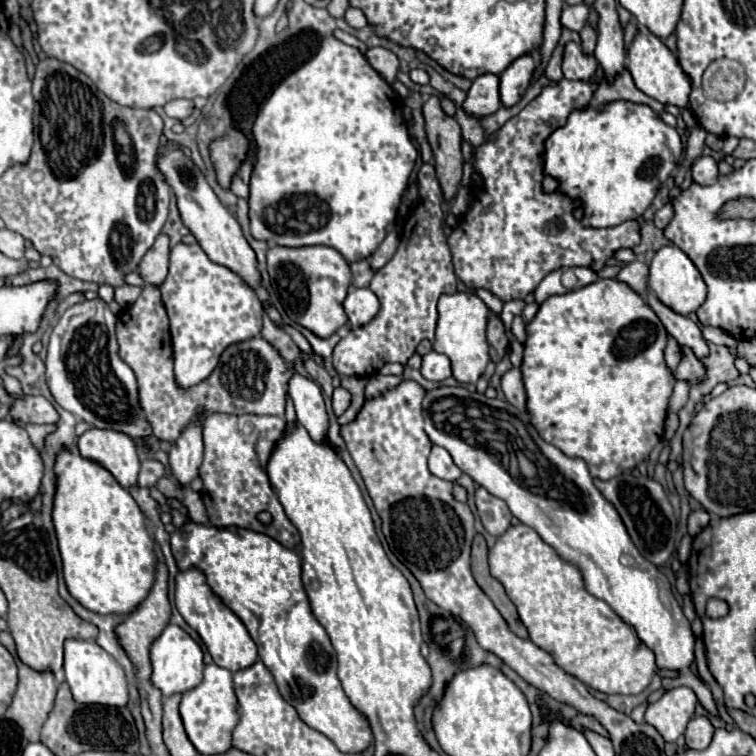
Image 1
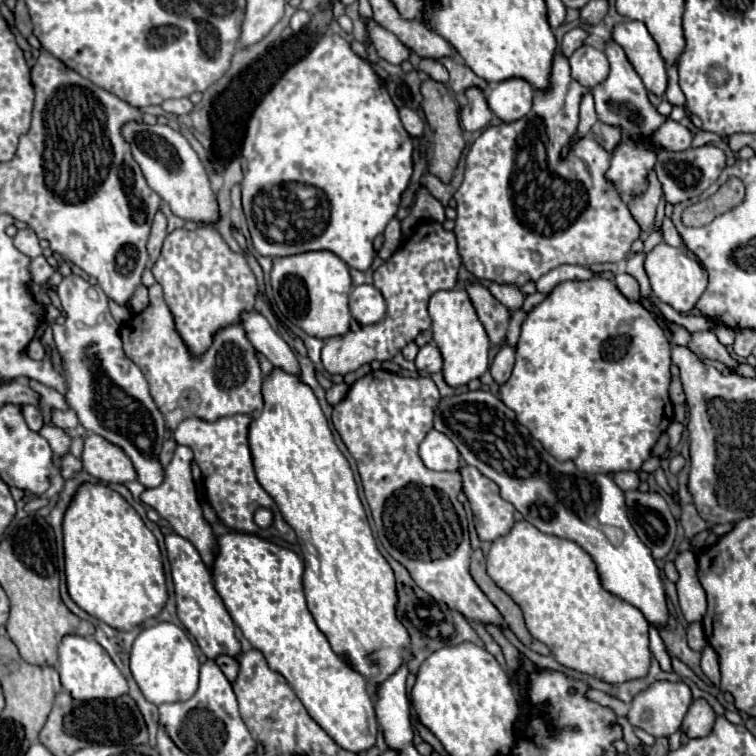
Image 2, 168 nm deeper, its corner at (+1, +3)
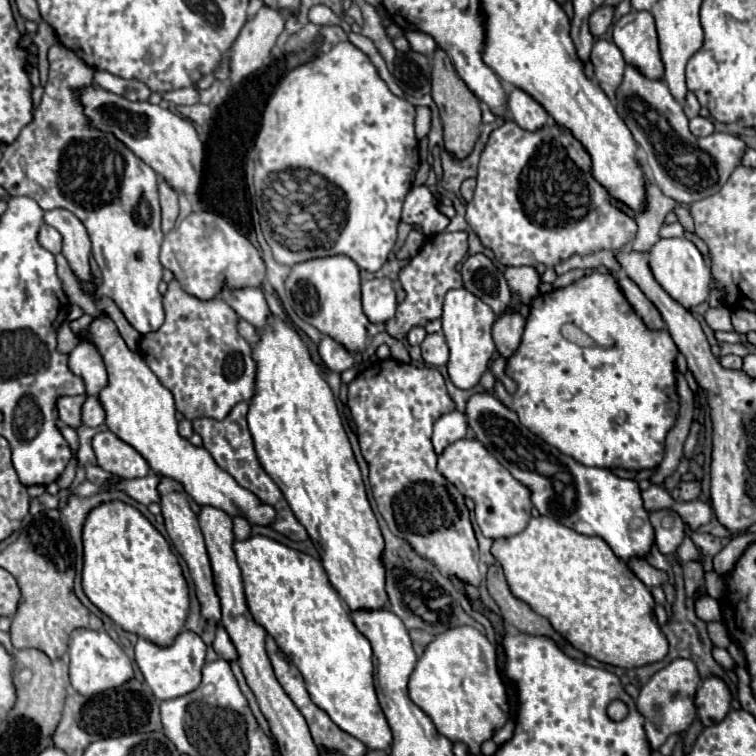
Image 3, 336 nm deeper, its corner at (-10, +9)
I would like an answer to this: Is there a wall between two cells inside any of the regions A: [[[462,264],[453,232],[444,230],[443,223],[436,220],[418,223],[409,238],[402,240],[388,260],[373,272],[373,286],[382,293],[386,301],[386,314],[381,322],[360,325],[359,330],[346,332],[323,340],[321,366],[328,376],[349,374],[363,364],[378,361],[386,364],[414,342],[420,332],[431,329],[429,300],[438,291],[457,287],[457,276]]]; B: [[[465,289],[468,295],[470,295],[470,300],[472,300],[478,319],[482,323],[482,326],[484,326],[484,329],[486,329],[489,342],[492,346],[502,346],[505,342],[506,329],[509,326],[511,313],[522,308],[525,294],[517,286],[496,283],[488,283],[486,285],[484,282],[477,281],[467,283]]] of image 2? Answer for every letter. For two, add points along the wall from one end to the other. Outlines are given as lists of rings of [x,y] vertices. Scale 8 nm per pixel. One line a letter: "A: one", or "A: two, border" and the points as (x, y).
A: one
B: two, border (487, 284), (488, 290), (510, 313)

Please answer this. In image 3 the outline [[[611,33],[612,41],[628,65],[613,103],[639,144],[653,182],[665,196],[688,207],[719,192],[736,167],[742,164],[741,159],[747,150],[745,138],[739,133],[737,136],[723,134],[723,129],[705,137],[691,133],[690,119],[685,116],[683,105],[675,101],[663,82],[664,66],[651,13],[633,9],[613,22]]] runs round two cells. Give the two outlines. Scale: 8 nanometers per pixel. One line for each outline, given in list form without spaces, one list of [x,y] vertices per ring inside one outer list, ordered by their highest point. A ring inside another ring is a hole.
[[[633,9],[613,22],[611,33],[627,65],[639,70],[647,79],[662,79],[664,66],[651,13]]]
[[[628,65],[613,103],[639,144],[653,182],[665,196],[678,204],[689,207],[719,192],[736,167],[742,164],[741,159],[747,150],[745,138],[739,133],[736,133],[737,136],[723,134],[723,129],[705,137],[693,135],[683,105],[675,101],[663,79],[647,79],[639,70]]]

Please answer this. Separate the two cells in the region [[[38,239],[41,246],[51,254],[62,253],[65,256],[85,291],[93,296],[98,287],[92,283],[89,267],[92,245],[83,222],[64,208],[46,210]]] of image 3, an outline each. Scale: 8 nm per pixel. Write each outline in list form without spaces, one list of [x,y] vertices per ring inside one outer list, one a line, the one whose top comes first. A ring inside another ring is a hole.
[[[54,208],[44,211],[44,224],[55,228],[61,234],[63,256],[82,282],[85,291],[93,296],[98,287],[92,283],[92,272],[89,267],[92,245],[83,222],[69,210]]]
[[[48,224],[41,225],[38,235],[39,243],[53,255],[62,253],[63,240],[61,234]]]

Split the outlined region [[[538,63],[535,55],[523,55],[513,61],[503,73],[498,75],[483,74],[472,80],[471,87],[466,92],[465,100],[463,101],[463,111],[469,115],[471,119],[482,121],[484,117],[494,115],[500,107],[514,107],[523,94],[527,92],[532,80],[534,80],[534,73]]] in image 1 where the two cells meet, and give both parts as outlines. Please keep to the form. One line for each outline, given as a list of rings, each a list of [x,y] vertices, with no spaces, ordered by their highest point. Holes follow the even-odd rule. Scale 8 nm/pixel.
[[[523,55],[513,61],[499,77],[499,96],[503,107],[514,107],[527,92],[538,63],[535,55]]]
[[[479,75],[472,80],[466,96],[461,107],[471,119],[481,122],[484,117],[494,115],[502,107],[498,75]]]

